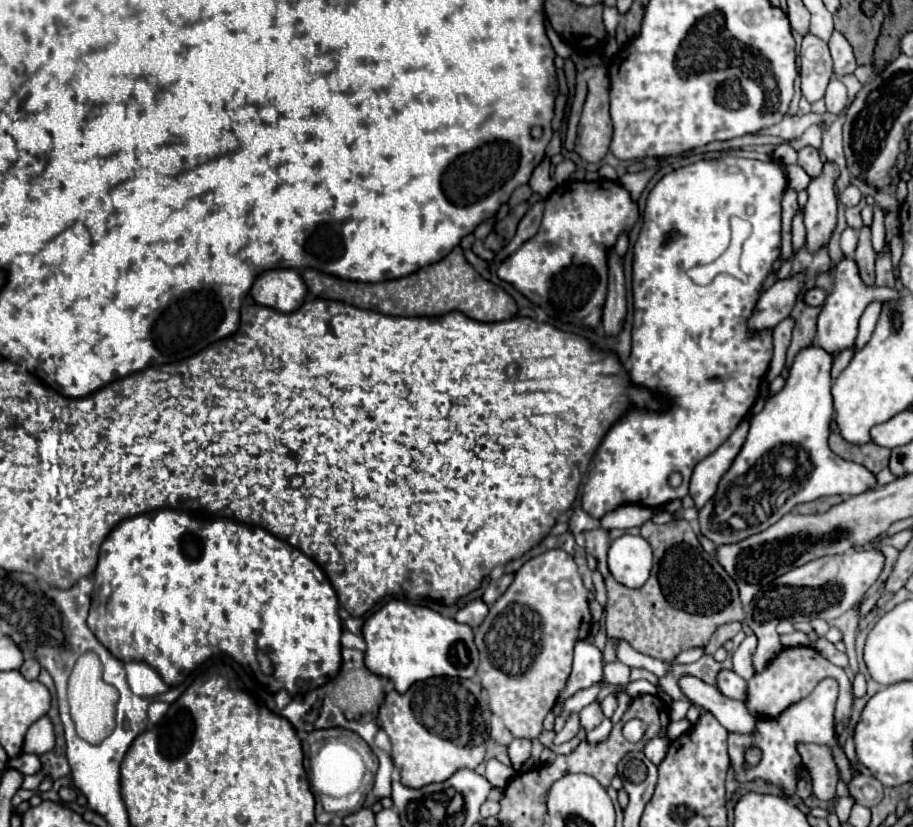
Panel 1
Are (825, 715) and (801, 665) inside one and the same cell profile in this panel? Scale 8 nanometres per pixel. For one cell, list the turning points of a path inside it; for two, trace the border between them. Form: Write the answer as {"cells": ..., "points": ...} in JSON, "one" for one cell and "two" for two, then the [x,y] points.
{"cells":"two","points":[[757,717],[776,718],[785,708],[809,696],[821,680],[834,678],[839,685],[838,700],[836,701],[835,708],[836,735],[838,736]]}

